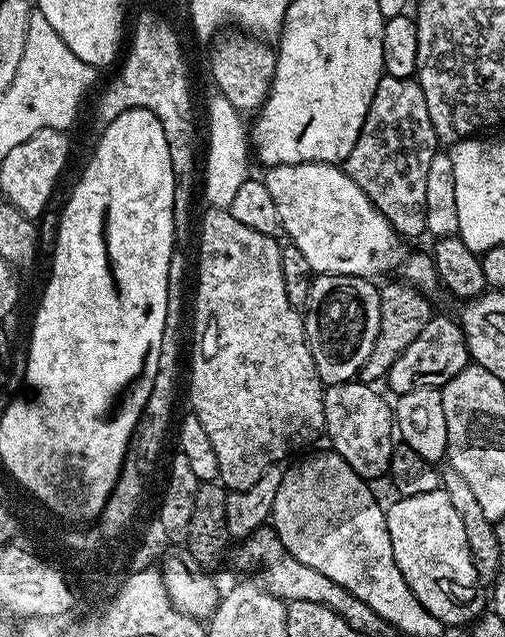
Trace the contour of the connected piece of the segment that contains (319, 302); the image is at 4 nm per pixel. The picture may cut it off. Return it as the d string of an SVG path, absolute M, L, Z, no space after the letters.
M315 275L312 290L308 290L304 323L306 341L323 385L345 384L347 380L355 379L361 373L368 354L372 354L372 346L380 330L380 302L382 301L379 285L376 286L374 283L373 279L365 276Z

